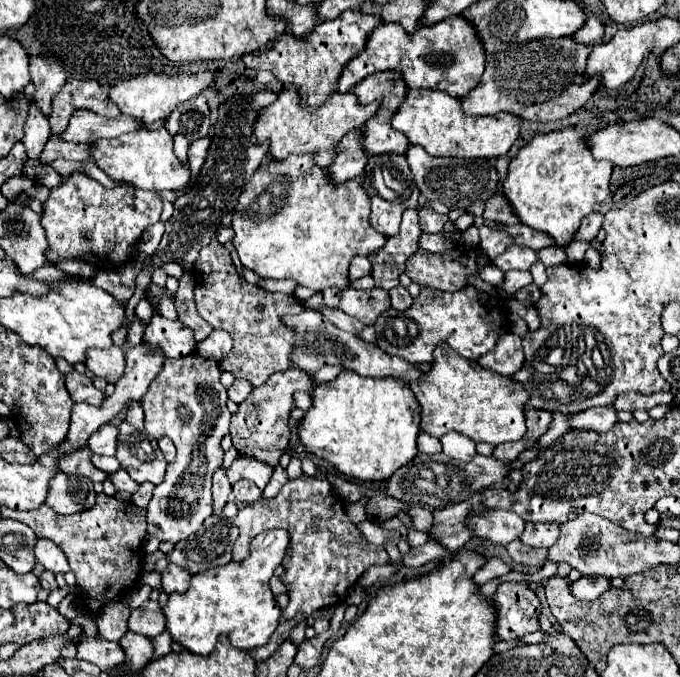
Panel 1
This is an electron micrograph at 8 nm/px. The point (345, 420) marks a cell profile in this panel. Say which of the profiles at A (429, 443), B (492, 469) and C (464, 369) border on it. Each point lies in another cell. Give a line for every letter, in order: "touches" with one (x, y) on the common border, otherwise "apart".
A: touches (416, 442)
B: touches (400, 467)
C: touches (417, 403)

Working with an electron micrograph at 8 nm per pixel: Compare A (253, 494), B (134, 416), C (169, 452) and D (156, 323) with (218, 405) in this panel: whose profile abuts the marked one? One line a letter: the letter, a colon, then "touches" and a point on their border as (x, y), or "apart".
A: apart
B: touches (143, 413)
C: touches (173, 445)
D: touches (180, 357)

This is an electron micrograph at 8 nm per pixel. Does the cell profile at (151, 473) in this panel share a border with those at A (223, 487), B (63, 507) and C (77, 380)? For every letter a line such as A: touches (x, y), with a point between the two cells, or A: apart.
A: apart
B: apart
C: apart

